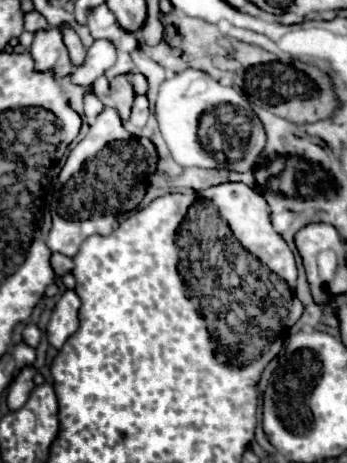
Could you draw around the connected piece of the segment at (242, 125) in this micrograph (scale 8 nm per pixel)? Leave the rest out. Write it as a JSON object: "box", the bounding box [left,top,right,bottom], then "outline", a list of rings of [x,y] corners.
{"box":[155,68,265,172],"outline":[[[187,68],[165,80],[159,88],[155,114],[171,156],[181,166],[247,172],[265,148],[265,130],[251,104],[203,70]]]}

